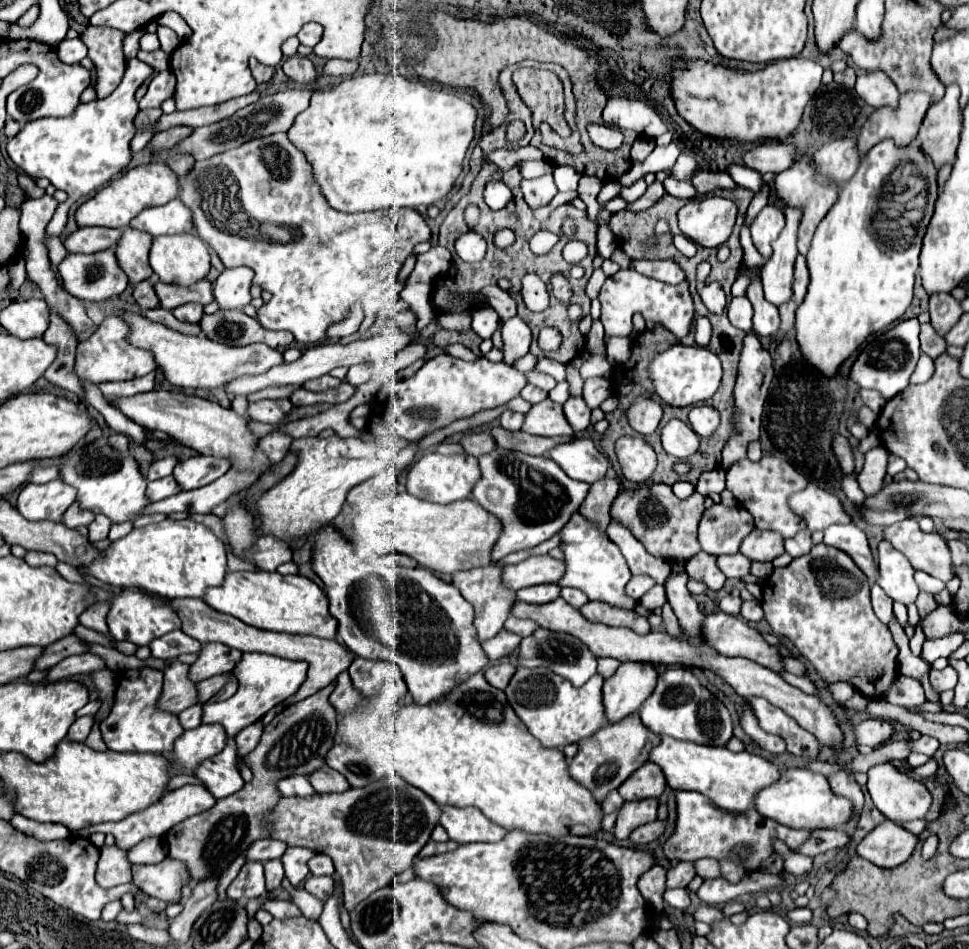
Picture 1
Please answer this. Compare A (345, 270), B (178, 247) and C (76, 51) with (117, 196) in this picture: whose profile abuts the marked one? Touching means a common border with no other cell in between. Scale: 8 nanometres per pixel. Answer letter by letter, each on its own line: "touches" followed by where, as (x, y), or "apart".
A: touches (178, 186)
B: apart
C: apart

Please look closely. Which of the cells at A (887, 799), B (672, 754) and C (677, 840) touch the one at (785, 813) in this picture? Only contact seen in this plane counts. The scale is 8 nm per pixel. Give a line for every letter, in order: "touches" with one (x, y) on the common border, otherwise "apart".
A: apart
B: touches (766, 787)
C: touches (781, 822)

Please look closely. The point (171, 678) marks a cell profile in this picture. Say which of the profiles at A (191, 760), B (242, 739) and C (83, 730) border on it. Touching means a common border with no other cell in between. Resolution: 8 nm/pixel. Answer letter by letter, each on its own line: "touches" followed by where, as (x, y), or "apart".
A: apart
B: apart
C: apart

